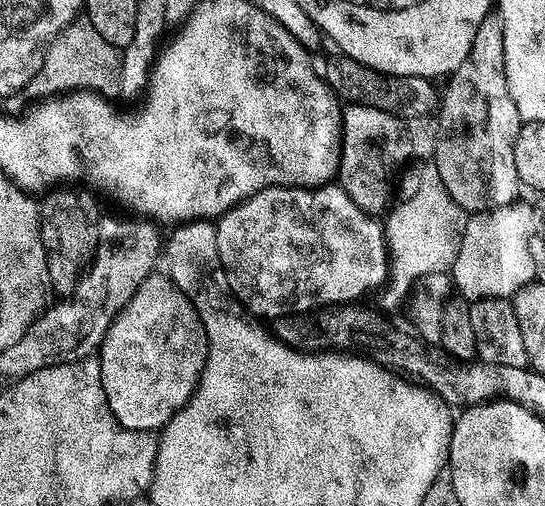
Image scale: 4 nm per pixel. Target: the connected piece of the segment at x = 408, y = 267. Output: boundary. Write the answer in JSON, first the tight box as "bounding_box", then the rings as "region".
{"bounding_box":[382,166,460,305],"region":[[[428,166],[422,168],[419,190],[412,198],[396,204],[384,220],[390,274],[382,295],[388,304],[405,305],[417,280],[434,273],[445,275],[453,269],[460,239],[460,226],[456,224],[460,209],[437,173]]]}

